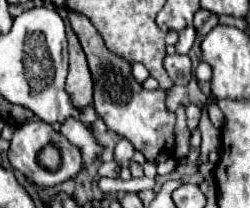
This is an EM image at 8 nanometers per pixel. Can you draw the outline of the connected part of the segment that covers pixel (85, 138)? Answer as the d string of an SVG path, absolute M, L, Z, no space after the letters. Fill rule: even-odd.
M75 117L65 119L63 125L61 125L61 133L63 133L73 145L77 145L77 147L81 149L81 153L83 153L83 163L85 163L85 165L89 165L91 161L95 161L95 157L101 153L101 147L99 147L99 143L97 143L95 135L93 135L91 129L89 129L85 123L81 123L79 119L75 119Z

